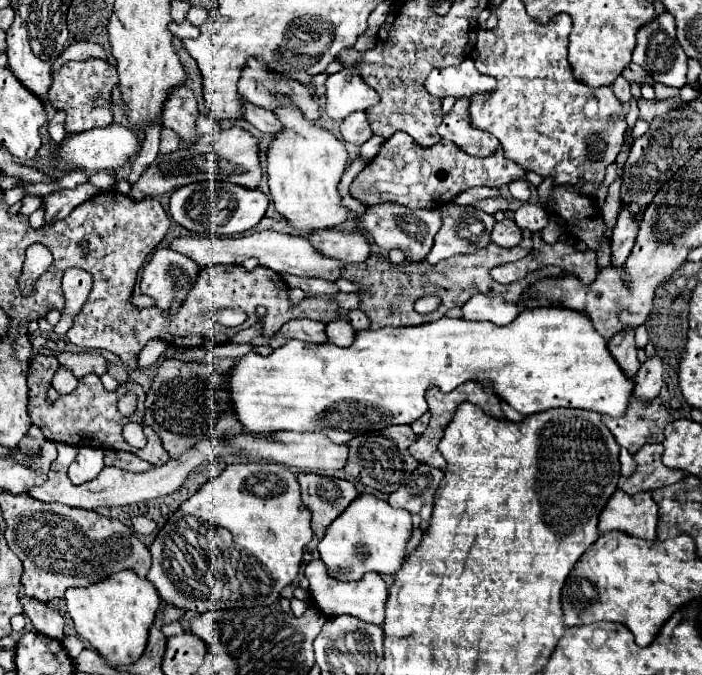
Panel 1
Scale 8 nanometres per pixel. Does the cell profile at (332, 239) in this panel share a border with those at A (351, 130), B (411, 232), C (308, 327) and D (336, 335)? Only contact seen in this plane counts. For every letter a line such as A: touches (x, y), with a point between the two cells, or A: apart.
A: apart
B: touches (365, 233)
C: apart
D: apart

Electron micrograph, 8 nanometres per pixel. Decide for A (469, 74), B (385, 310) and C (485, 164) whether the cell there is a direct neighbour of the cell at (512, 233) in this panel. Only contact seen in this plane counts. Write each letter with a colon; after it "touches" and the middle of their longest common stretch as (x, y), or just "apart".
A: apart
B: touches (508, 247)
C: apart

